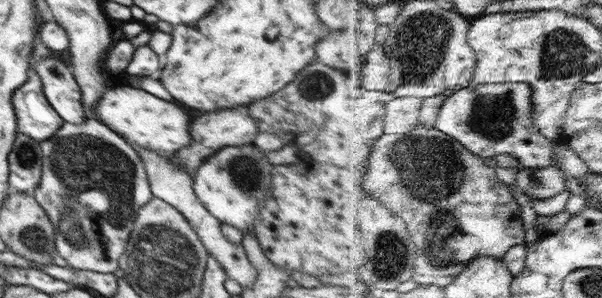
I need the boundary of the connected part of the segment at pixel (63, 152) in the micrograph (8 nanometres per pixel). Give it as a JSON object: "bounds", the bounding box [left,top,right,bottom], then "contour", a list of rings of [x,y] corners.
{"bounds":[32,118,153,273],"contour":[[[91,118],[79,125],[64,122],[53,137],[40,145],[43,158],[41,180],[32,194],[54,227],[56,252],[71,268],[114,273],[119,268],[119,257],[128,245],[138,210],[153,198],[140,157],[116,132]]]}

